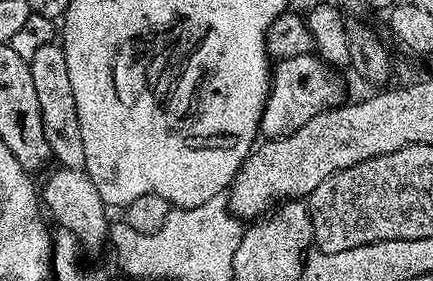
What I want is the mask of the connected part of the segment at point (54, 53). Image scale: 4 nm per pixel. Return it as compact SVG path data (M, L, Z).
M59 44L38 46L30 53L28 66L30 75L34 75L34 88L42 106L42 127L53 158L65 169L83 169L86 150L82 147L82 127L78 127L78 107L74 103L74 87L70 87L70 70L66 67L63 48Z

